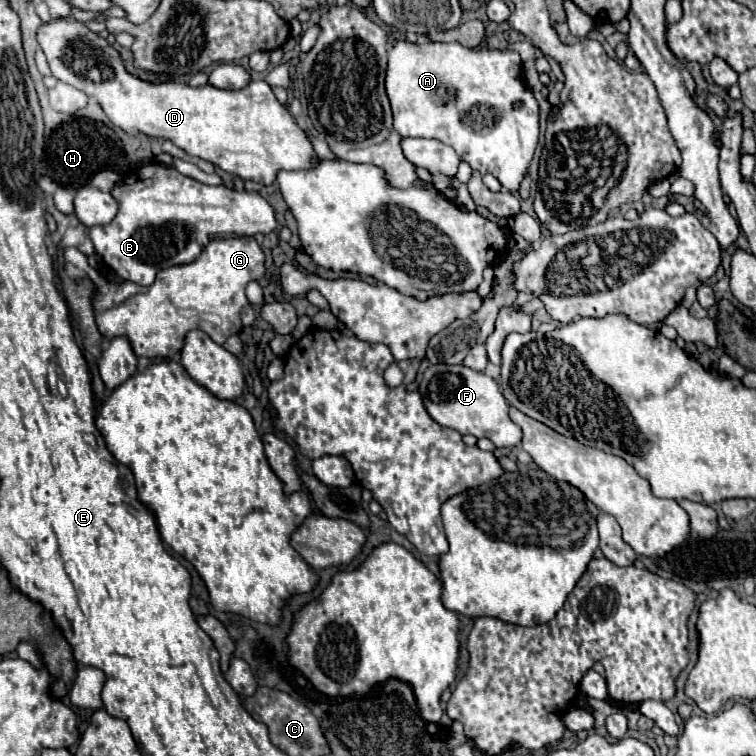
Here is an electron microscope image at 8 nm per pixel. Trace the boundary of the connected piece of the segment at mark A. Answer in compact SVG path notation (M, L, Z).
M421 35L416 43L398 41L388 51L386 93L394 115L394 129L402 137L438 139L478 169L482 175L492 173L504 189L516 193L528 171L538 143L538 103L532 91L522 83L522 61L516 51L468 49L456 42L433 42Z

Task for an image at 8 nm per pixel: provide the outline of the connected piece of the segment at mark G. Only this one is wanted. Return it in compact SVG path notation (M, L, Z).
M228 237L228 239L212 239L204 251L200 253L200 257L192 263L184 263L184 265L172 265L162 269L156 275L156 281L148 287L142 287L138 283L132 281L122 281L122 283L108 283L96 269L92 269L86 263L86 257L76 249L76 247L66 247L64 251L66 259L74 265L78 265L80 269L84 269L88 273L88 277L92 279L92 283L96 287L100 285L108 285L108 291L96 291L96 295L92 297L92 309L94 309L94 319L98 325L98 331L102 333L104 339L114 339L114 337L128 337L132 351L136 353L136 357L174 357L184 343L184 335L190 329L200 329L204 333L208 333L218 345L222 345L230 335L240 333L242 323L240 323L240 309L248 303L246 299L246 283L252 279L260 279L264 275L264 253L258 247L254 237Z

